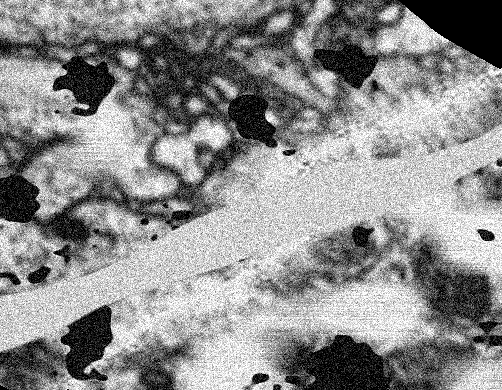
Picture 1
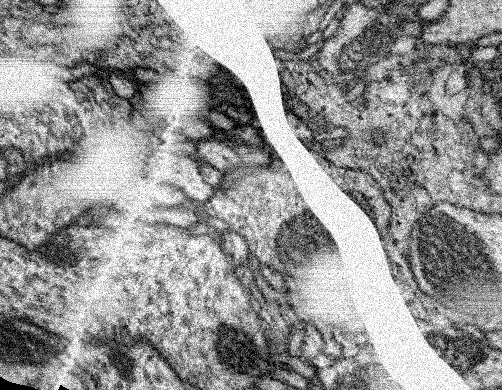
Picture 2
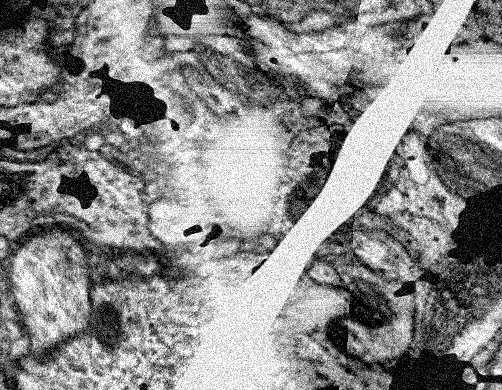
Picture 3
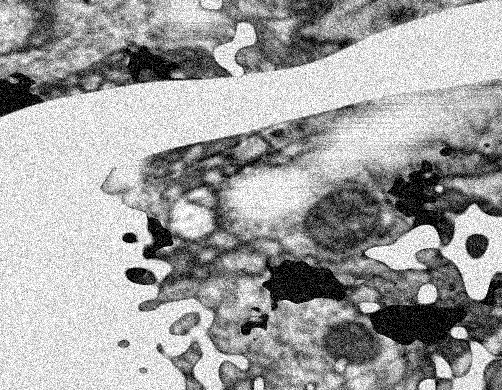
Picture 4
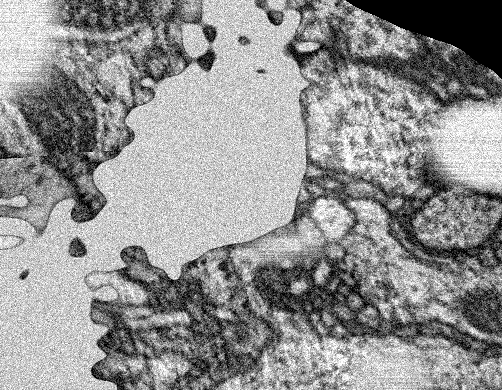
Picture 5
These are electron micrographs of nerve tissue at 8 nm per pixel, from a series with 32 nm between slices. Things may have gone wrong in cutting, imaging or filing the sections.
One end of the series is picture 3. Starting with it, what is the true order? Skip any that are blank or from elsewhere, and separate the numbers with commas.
3, 4, 5, 2, 1

